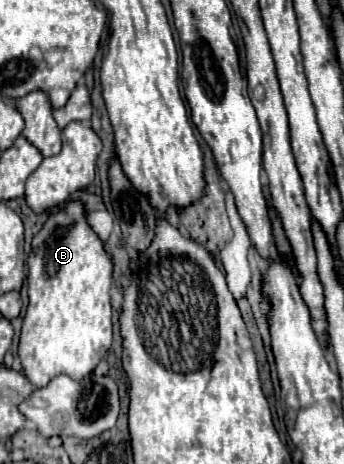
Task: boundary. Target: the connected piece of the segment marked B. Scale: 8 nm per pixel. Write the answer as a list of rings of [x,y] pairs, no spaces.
[[[72,200],[66,206],[48,214],[48,220],[44,222],[42,230],[32,240],[32,254],[28,256],[26,264],[30,302],[26,308],[18,346],[22,372],[36,388],[46,386],[58,374],[68,374],[70,378],[84,378],[108,354],[112,344],[110,290],[114,262],[106,250],[106,244],[86,222],[86,210],[80,200]]]

